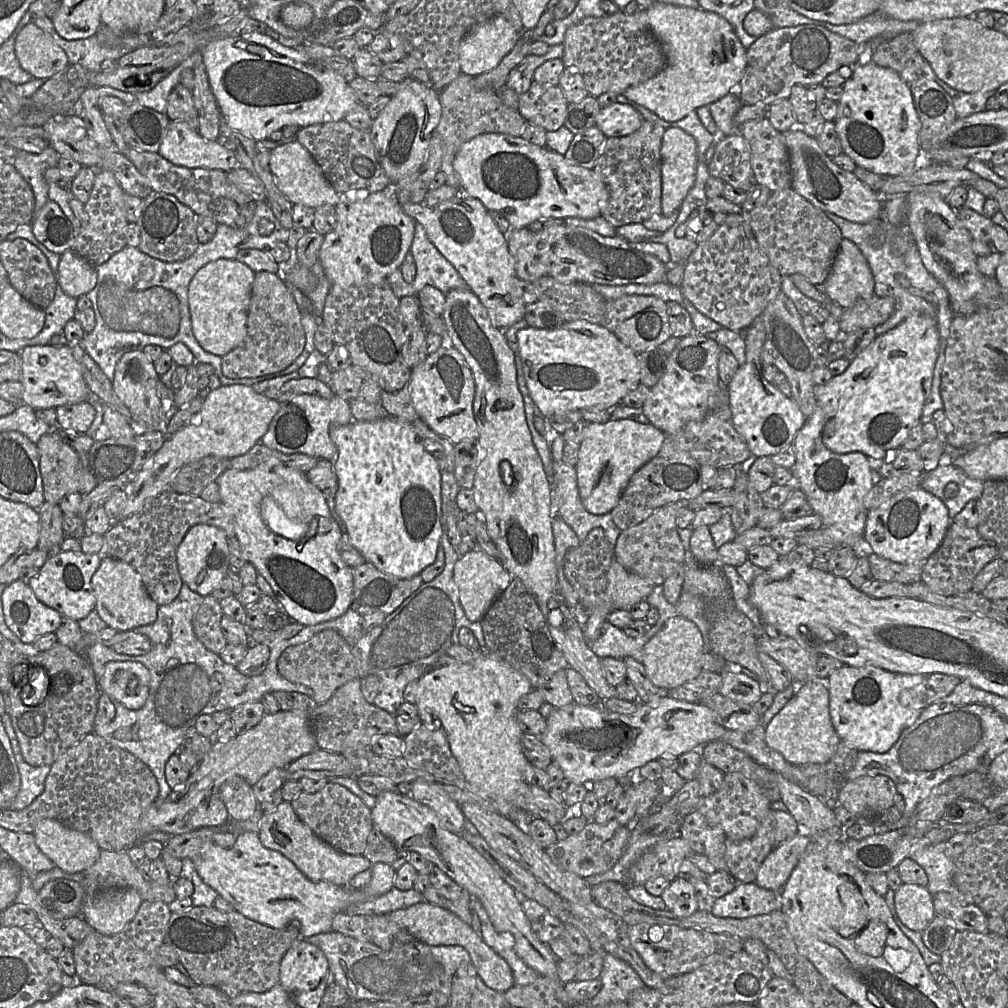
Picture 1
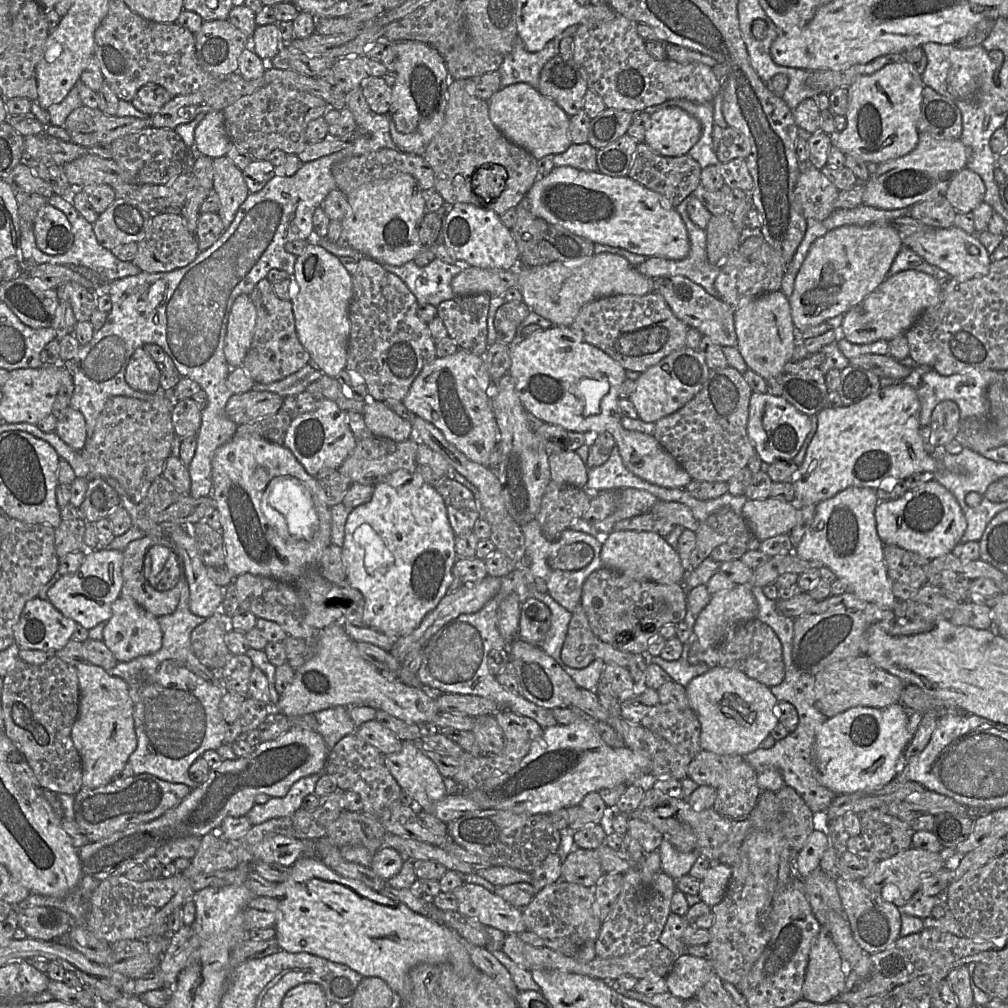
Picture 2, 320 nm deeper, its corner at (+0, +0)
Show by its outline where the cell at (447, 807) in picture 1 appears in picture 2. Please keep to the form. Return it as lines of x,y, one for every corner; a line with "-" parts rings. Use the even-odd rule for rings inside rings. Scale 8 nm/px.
403,741
402,749
398,753
385,755
384,761
400,788
413,798
414,805
419,809
430,814
433,806
448,795
444,777
433,761
417,747
415,742

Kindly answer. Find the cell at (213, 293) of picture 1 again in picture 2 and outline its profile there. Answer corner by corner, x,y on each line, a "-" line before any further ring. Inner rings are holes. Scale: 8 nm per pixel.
241,294
233,303
225,339
224,353
230,368
242,367
256,325
256,308
250,295

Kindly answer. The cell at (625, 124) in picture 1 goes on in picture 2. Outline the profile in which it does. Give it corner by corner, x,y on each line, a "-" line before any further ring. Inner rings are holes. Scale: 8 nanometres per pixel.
668,107
650,114
644,142
664,156
682,156
698,142
701,124
687,111

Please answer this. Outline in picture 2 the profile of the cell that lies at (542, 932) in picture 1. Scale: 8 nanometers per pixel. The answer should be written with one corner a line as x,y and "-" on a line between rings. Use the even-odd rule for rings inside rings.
464,883
452,892
457,899
457,912
476,919
485,927
492,927
506,934
526,931
522,909
500,896
473,883

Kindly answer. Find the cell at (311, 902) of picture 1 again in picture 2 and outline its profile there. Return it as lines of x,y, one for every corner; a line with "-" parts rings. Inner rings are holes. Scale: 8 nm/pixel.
304,856
291,866
286,880
276,883
276,899
279,900
274,925
275,939
281,949
289,953
309,953
332,962
344,964
366,977
383,979
394,992
396,1005
409,1000
412,984
409,971
418,964
449,963
459,976
469,975
476,967
461,936
451,928
409,909
362,882
343,877
328,868
318,857

